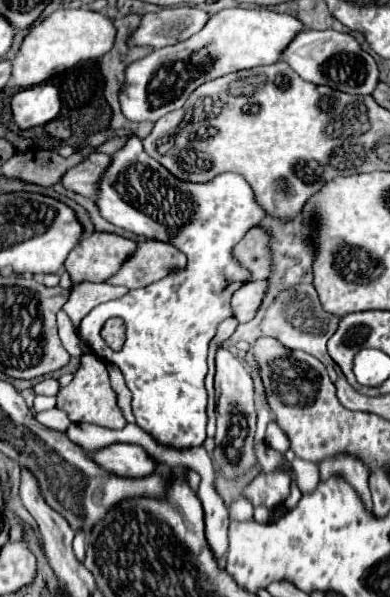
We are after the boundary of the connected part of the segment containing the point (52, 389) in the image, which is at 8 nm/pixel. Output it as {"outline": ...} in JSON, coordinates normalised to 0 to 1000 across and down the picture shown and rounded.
{"outline":[[[115,635],[115,638],[95,642],[85,652],[90,652],[95,662],[146,662],[151,638],[146,635]]]}

